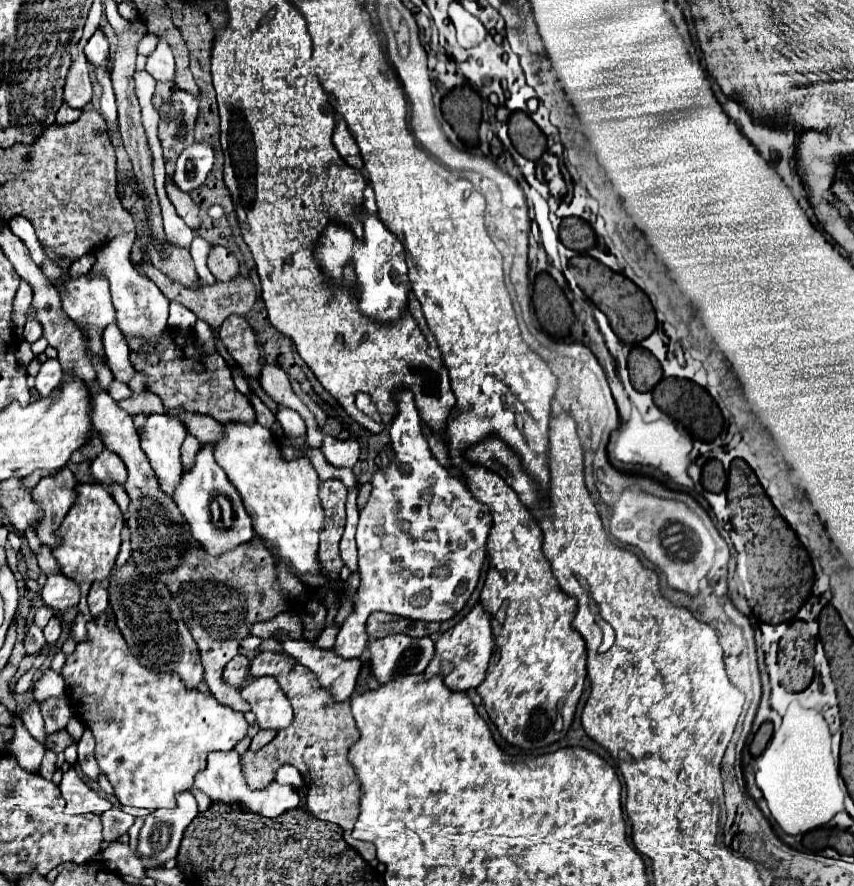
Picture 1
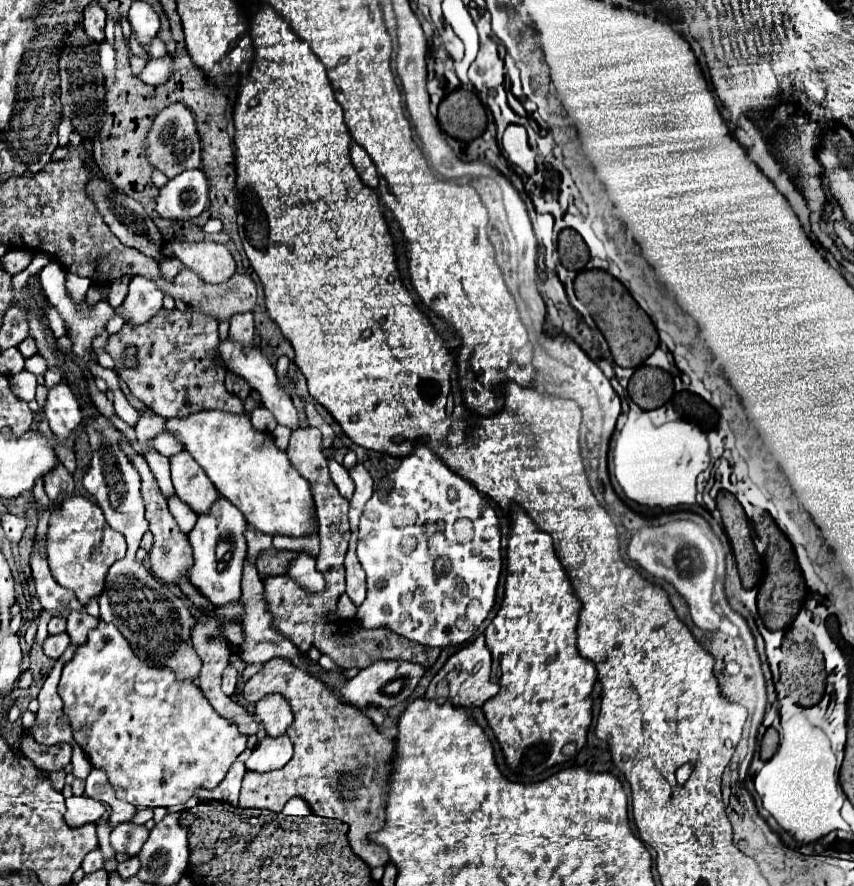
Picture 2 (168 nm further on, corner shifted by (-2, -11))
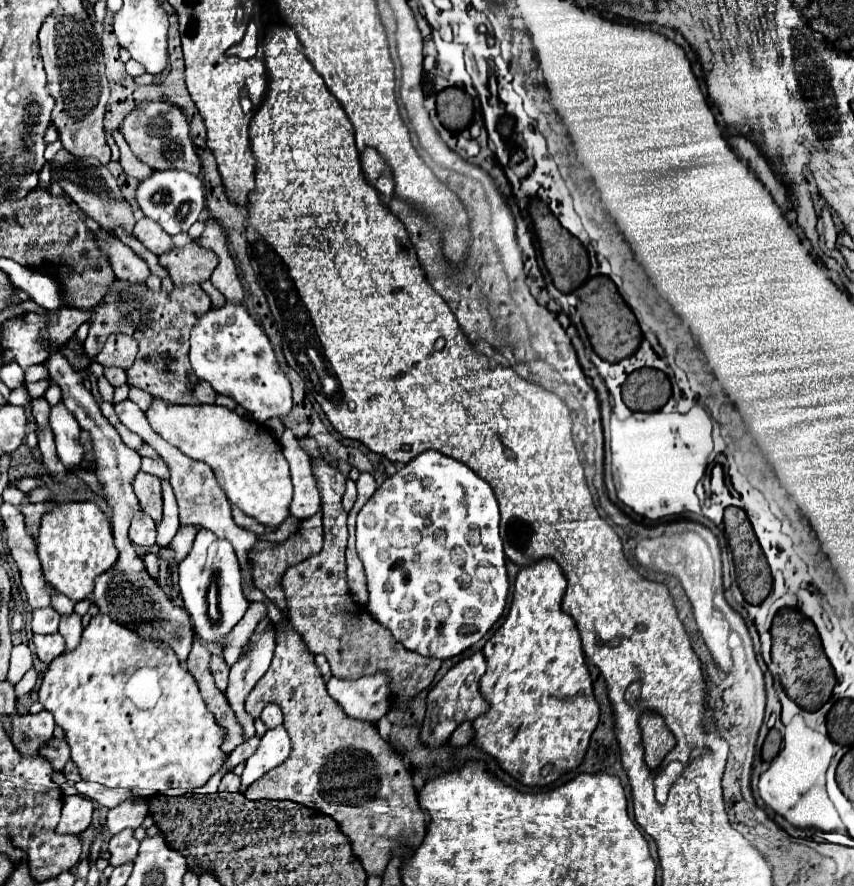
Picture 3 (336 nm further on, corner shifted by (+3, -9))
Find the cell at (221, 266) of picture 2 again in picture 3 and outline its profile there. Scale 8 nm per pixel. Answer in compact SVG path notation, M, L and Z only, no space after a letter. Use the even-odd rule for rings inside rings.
M147 217L139 219L133 227L133 235L155 255L161 255L173 247L173 241L167 233L161 233L161 227Z

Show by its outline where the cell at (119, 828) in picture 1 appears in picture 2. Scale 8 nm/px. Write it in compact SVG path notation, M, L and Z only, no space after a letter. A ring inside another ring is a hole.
M120 823L110 833L110 845L114 847L114 851L128 855L138 855L146 839L148 839L148 829L136 823Z

